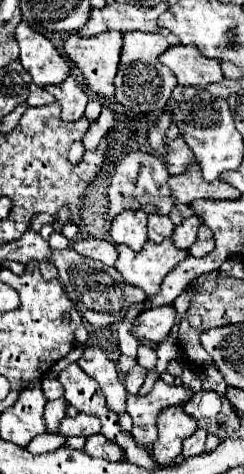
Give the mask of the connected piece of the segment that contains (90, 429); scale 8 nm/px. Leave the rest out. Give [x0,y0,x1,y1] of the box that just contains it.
[60,415,102,437]

